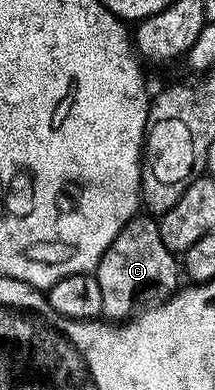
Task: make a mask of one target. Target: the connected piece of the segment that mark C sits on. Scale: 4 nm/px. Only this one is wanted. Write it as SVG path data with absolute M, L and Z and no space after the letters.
M137 215L128 220L126 227L118 231L114 243L106 247L94 272L102 290L102 314L116 323L131 318L141 307L168 300L178 288L177 254L171 253L166 243L162 243L160 226L148 215Z

